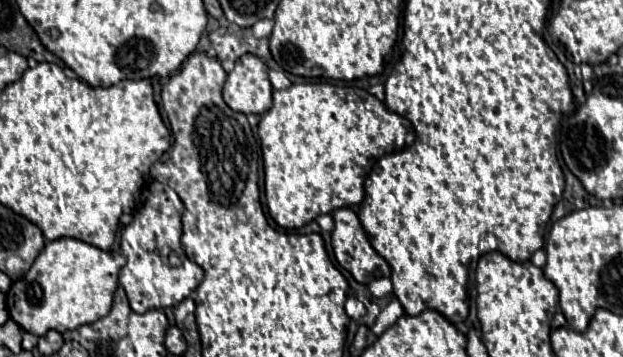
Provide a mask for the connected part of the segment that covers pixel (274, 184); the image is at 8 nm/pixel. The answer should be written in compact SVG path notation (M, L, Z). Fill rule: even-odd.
M304 82L292 84L284 90L274 90L274 104L260 118L258 136L266 174L266 206L274 222L286 230L302 228L320 214L330 214L338 208L360 204L364 200L364 180L376 160L384 154L400 152L416 140L416 132L410 120L390 112L370 92L356 86L334 86L328 82Z

